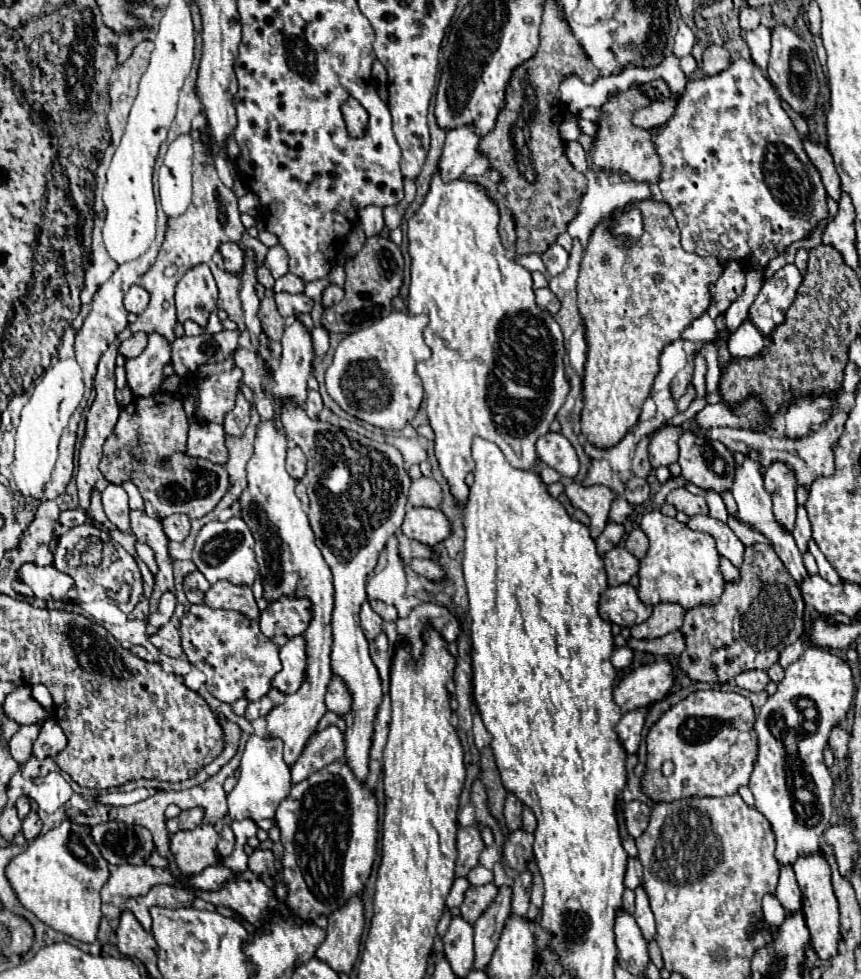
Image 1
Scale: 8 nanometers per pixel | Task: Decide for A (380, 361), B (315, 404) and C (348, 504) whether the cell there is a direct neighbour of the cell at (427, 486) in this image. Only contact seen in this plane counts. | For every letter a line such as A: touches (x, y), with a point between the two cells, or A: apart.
A: apart
B: apart
C: touches (408, 493)

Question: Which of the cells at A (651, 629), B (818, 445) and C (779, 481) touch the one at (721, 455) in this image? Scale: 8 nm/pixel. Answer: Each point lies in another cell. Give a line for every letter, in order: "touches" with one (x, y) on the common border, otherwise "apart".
A: apart
B: touches (719, 441)
C: apart

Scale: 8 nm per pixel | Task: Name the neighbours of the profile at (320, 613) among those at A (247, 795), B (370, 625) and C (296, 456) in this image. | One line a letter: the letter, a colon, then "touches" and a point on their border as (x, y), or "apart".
A: touches (282, 748)
B: apart
C: touches (286, 469)

